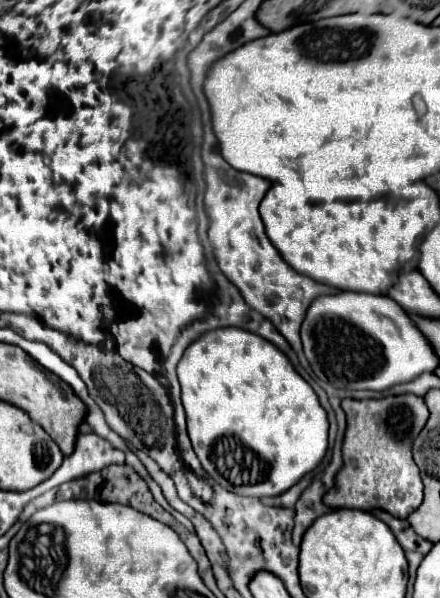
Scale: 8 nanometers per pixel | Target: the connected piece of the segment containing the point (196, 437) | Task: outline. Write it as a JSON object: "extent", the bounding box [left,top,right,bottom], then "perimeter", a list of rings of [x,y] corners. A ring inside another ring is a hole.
{"extent":[178,327,328,497],"perimeter":[[[234,327],[214,329],[196,339],[178,363],[188,437],[204,471],[238,495],[272,497],[312,471],[328,449],[328,419],[312,387],[294,371],[288,357],[266,339]]]}

